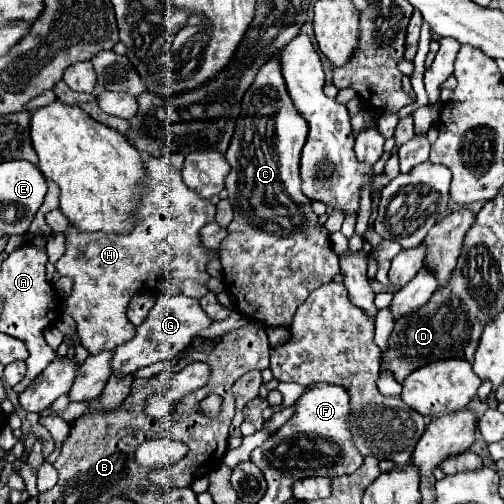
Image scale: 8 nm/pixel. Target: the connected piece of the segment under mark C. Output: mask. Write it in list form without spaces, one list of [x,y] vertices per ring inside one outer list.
[[[268,60],[268,64],[264,64],[264,68],[256,74],[252,88],[244,94],[236,130],[226,150],[226,158],[232,166],[226,178],[226,190],[234,208],[234,220],[228,226],[228,236],[220,246],[224,286],[236,298],[236,310],[262,326],[292,324],[298,306],[308,298],[312,288],[318,288],[340,274],[338,256],[332,250],[330,234],[318,222],[308,196],[302,192],[300,154],[306,134],[308,124],[300,112],[296,112],[296,106],[288,96],[284,78],[280,76],[280,64],[276,64],[276,60]]]

